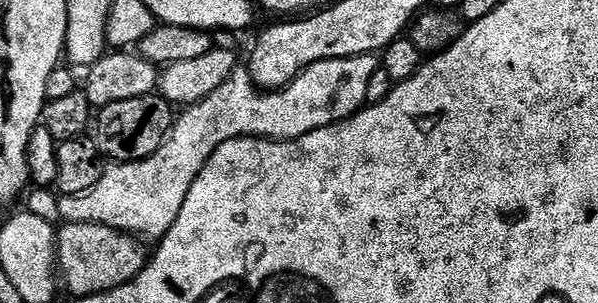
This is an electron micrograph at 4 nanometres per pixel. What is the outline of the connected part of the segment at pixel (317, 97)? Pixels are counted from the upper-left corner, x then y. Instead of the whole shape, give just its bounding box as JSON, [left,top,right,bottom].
[58,54,376,240]

